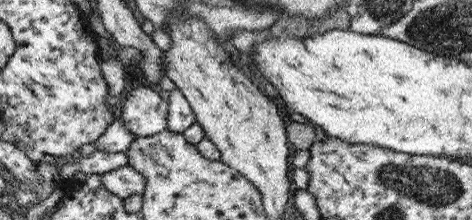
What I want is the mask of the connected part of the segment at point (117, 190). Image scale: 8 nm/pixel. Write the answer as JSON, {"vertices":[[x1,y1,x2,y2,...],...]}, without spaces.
{"vertices":[[131,165,113,169,111,172,105,172,99,176,105,189,119,198,127,198,133,195,142,195,145,192,145,178,140,172,133,169]]}

